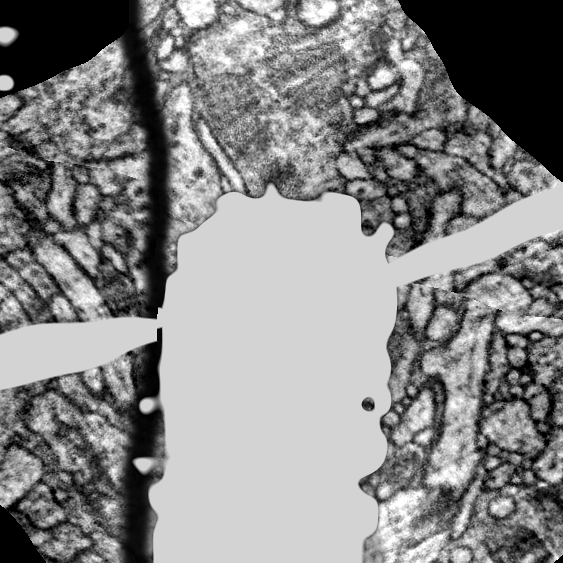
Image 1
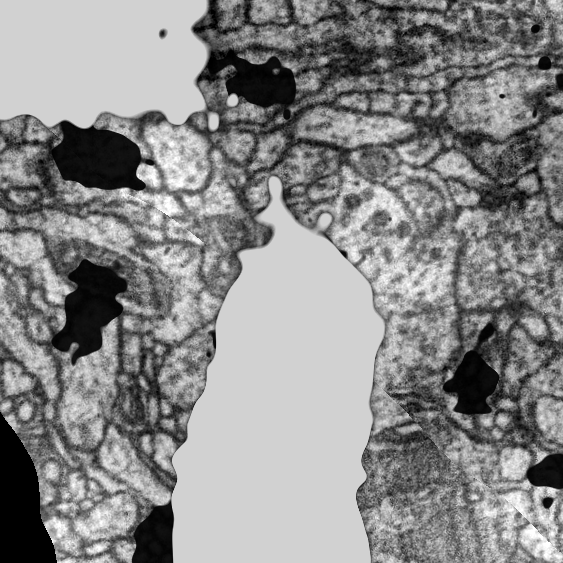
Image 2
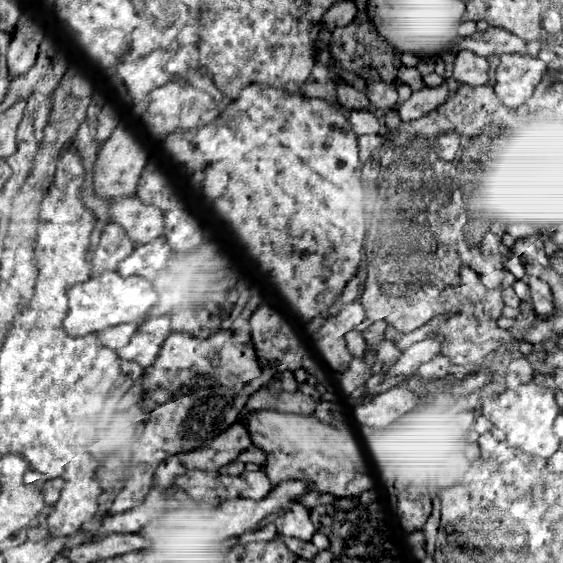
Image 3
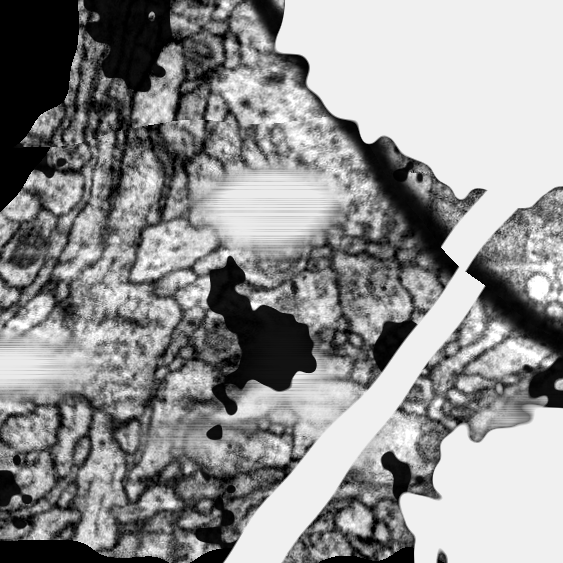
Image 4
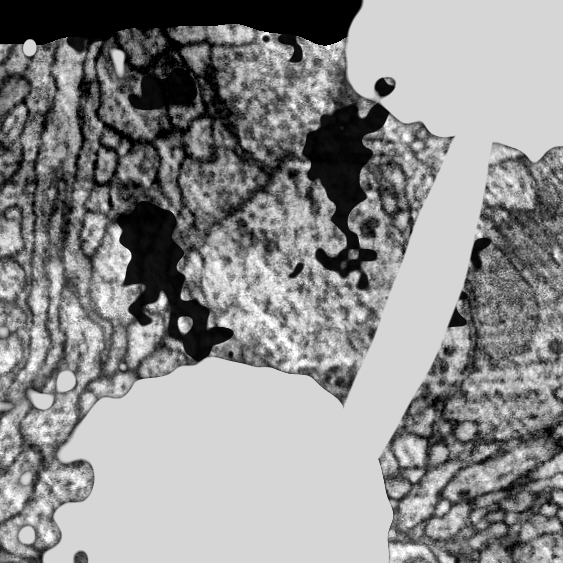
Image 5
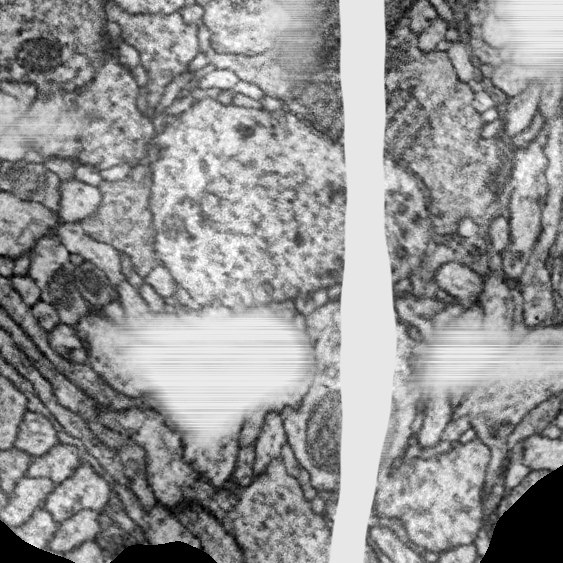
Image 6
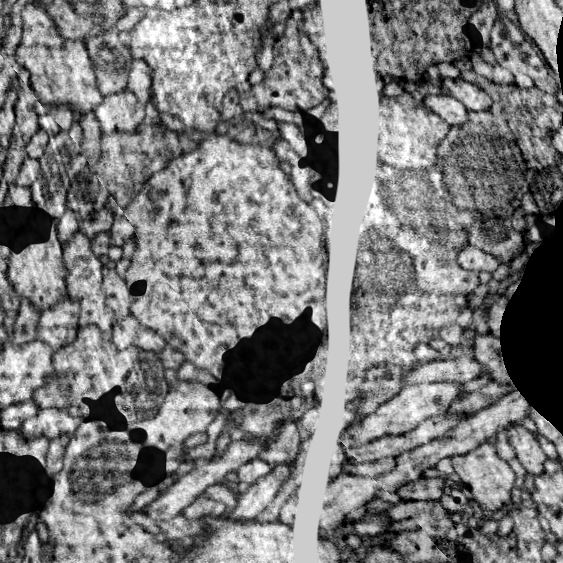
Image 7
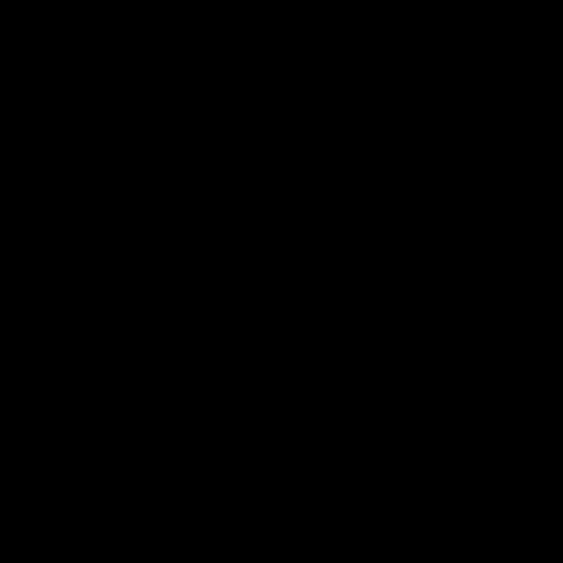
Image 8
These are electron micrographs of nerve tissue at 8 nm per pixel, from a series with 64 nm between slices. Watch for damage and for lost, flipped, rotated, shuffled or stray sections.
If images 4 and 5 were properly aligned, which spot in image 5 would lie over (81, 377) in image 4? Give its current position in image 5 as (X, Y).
(41, 532)

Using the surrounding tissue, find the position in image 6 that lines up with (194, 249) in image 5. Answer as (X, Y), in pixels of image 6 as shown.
(152, 272)

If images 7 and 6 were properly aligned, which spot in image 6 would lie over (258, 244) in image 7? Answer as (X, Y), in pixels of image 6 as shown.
(276, 173)

